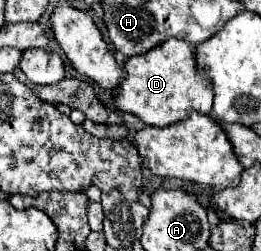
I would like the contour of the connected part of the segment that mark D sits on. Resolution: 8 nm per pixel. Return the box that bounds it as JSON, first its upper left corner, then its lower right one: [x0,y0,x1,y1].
[116,39,212,127]

